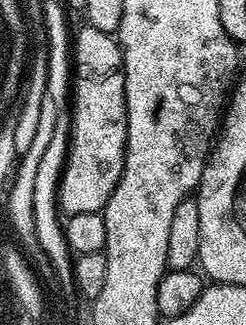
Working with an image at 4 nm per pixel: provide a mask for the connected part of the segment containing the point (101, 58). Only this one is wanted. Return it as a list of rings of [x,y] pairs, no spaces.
[[[85,24],[84,30],[74,37],[74,97],[76,93],[76,109],[71,110],[70,144],[67,160],[64,162],[63,173],[60,176],[58,202],[59,208],[68,215],[82,215],[82,211],[103,210],[105,203],[114,195],[114,187],[118,187],[118,179],[122,175],[124,166],[124,148],[126,147],[126,87],[124,86],[124,52],[120,50],[120,42],[113,34],[106,31],[98,31],[94,26]]]

